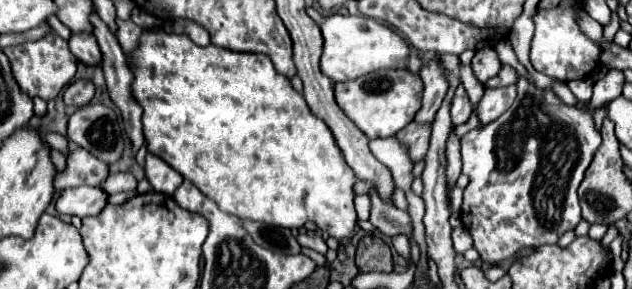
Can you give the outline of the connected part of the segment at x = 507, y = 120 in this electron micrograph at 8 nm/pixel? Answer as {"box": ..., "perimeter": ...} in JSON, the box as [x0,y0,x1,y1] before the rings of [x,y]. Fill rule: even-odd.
{"box":[461,76,601,262],"perimeter":[[[525,76],[517,80],[517,100],[497,120],[467,132],[461,138],[463,174],[469,176],[469,186],[463,192],[461,220],[473,236],[473,246],[485,262],[503,262],[515,258],[523,248],[557,244],[563,232],[581,222],[581,206],[577,188],[583,180],[595,150],[601,144],[601,134],[595,128],[593,112],[567,106],[553,90],[541,90]]]}

